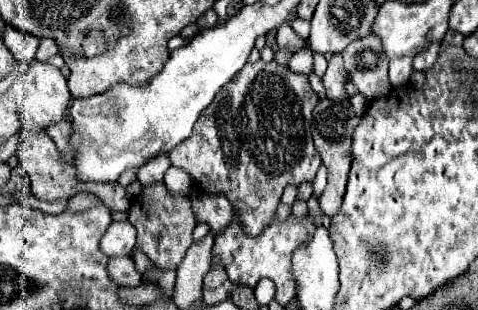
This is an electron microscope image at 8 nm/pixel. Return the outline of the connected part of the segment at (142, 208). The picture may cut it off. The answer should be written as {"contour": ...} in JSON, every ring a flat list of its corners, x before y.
{"contour":[[153,183,151,187,145,187,137,197,131,199,131,207,127,211,129,221,137,229,137,245,135,251,143,251,157,269,169,271,177,269,177,265,183,261,185,251,193,245,193,229,197,225,195,213,191,211,189,197,177,193,169,193,165,183]]}

